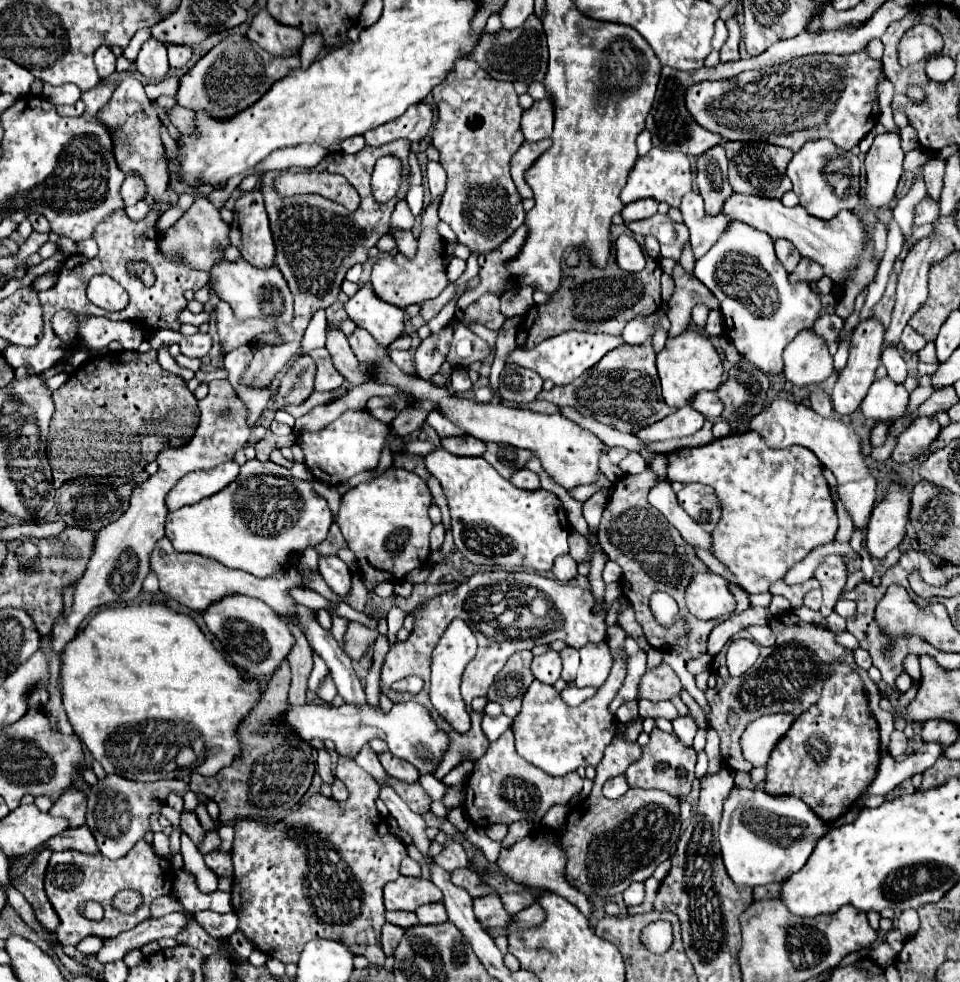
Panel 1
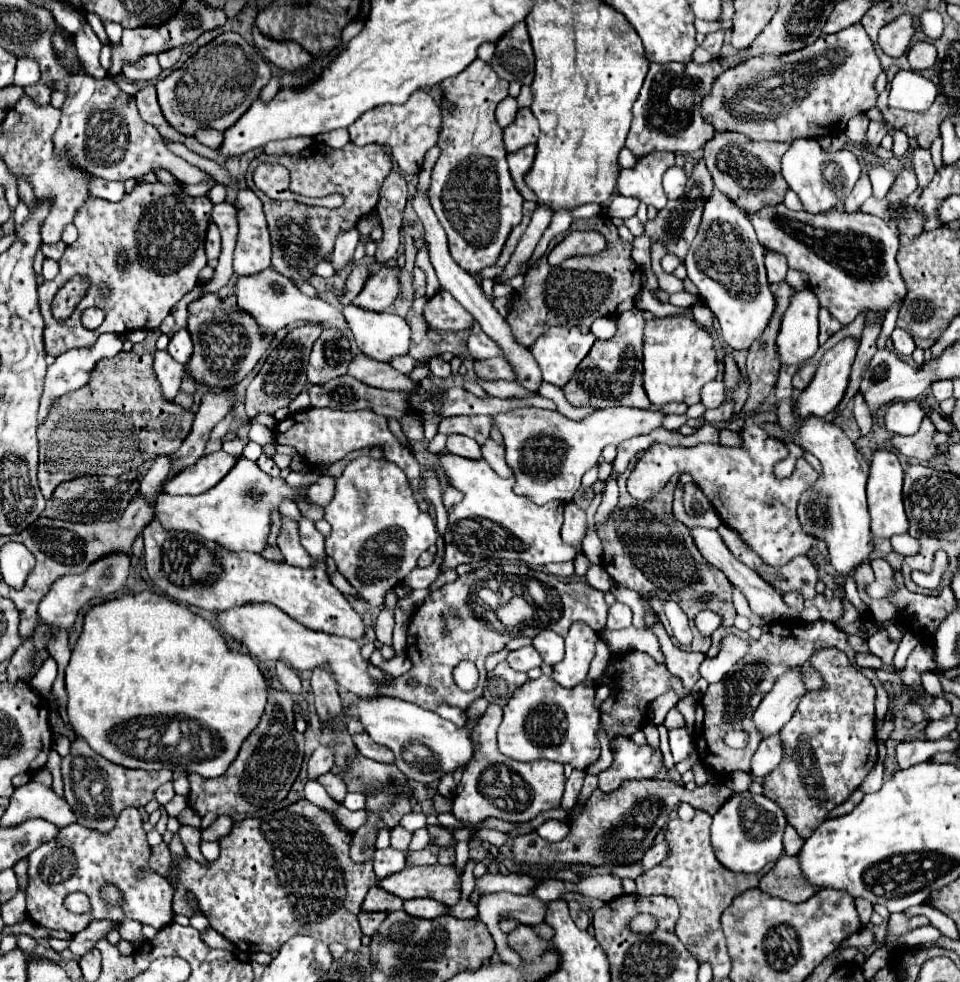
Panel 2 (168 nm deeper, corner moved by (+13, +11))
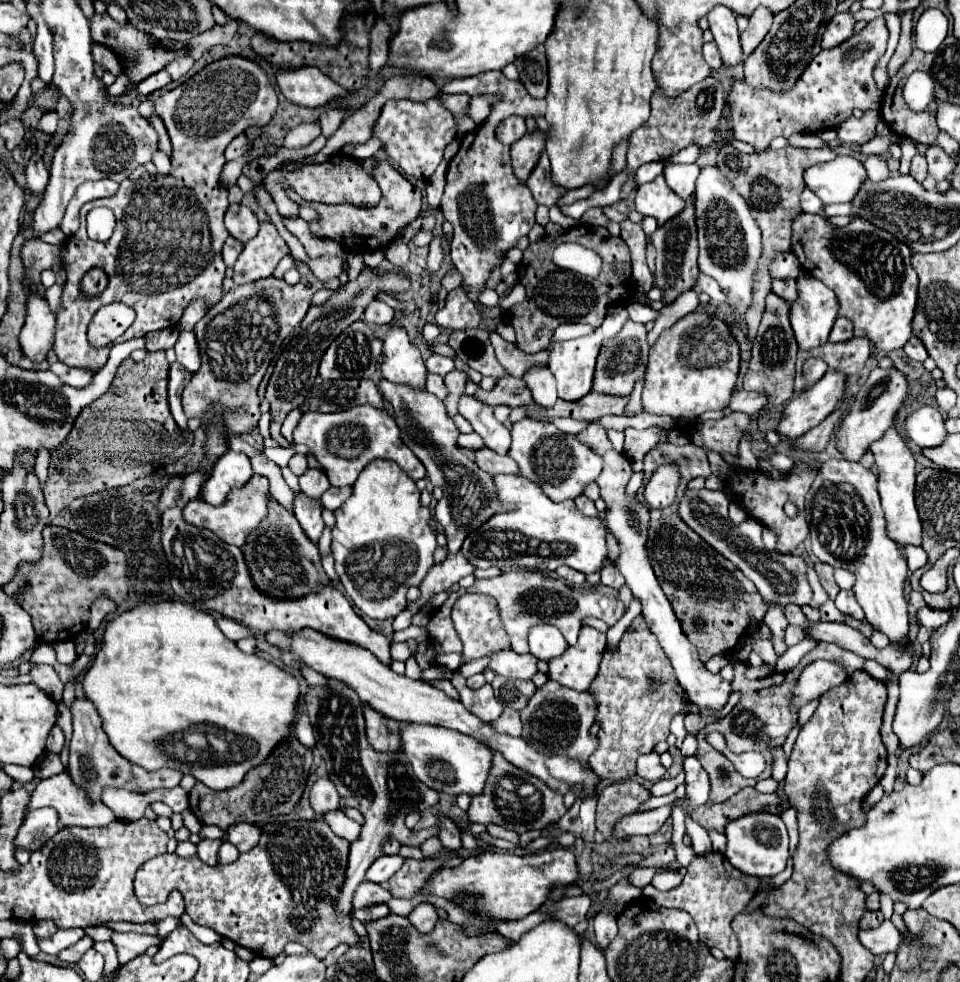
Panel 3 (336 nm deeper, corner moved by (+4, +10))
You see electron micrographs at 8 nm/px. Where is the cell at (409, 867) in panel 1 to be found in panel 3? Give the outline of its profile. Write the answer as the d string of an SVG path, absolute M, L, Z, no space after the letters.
M397 854L395 856L381 856L381 858L377 858L373 864L371 864L371 868L367 870L367 880L369 882L375 882L375 884L383 884L383 882L387 882L401 866L403 866L403 858L399 858Z

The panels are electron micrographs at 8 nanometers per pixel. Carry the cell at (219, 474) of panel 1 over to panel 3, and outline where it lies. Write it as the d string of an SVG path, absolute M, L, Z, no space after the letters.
M229 450L217 460L211 478L203 484L203 500L213 506L221 506L233 488L245 486L253 476L251 462L245 454Z

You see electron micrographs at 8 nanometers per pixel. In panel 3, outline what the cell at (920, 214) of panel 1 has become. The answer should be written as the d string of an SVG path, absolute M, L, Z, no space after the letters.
M917 154L913 158L913 164L911 164L911 176L917 180L917 182L923 182L925 176L927 176L927 162L921 154Z

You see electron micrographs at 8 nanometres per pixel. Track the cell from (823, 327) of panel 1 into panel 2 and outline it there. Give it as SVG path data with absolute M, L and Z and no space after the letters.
M820 309L820 345L826 343L826 339L840 329L840 321L834 319L826 309Z

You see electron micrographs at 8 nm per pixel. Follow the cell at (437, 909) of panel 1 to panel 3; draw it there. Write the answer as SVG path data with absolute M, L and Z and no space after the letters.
M419 904L407 918L415 930L419 930L419 934L429 934L437 922L437 912L431 904Z

